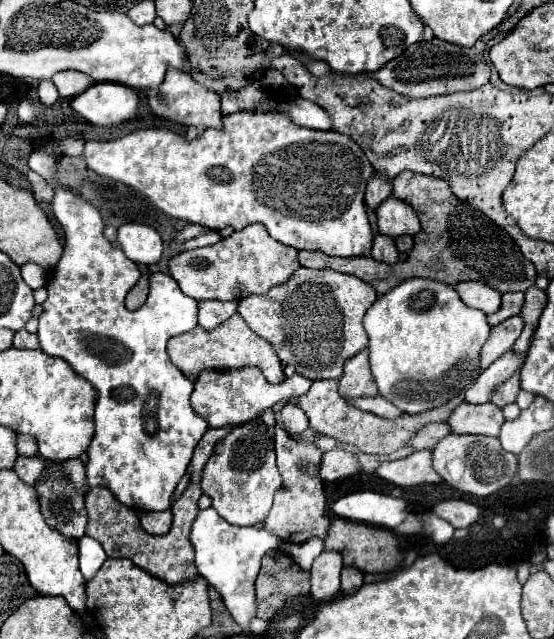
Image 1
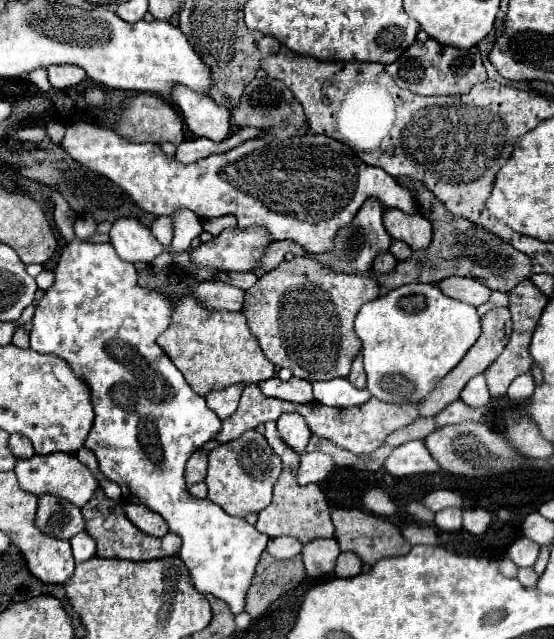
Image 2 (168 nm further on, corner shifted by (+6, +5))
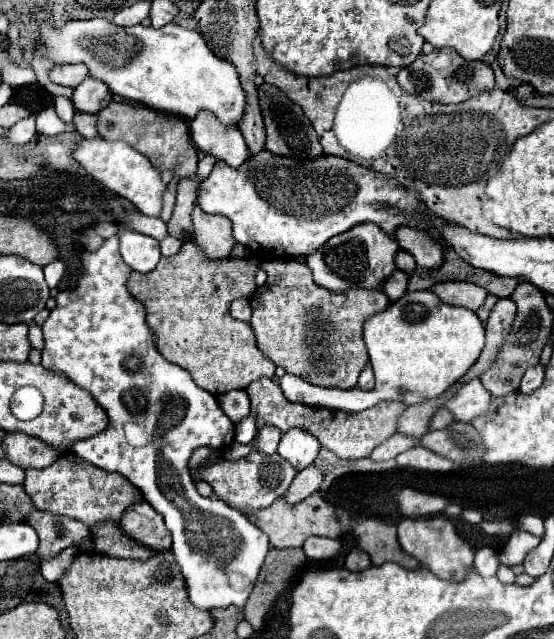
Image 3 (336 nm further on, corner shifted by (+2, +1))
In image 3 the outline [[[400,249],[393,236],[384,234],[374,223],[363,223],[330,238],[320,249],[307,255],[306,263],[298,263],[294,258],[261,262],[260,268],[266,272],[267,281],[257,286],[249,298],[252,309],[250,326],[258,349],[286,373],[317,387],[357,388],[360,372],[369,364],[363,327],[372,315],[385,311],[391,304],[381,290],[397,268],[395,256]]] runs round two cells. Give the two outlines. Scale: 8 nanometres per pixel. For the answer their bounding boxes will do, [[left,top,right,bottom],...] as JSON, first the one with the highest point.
[[306,223,401,293],[249,258,391,390]]

